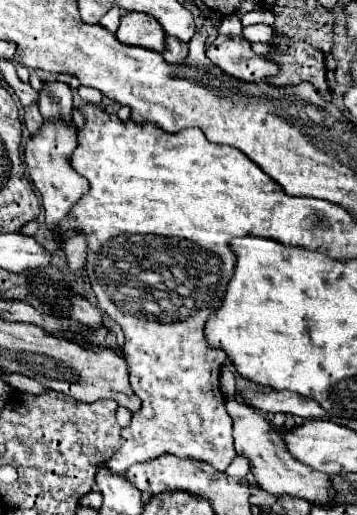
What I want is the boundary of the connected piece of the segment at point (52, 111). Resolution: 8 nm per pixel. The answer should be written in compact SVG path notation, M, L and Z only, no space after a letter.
M46 80L44 88L40 90L40 102L38 102L40 114L44 120L62 120L66 124L72 124L72 90L64 82Z

